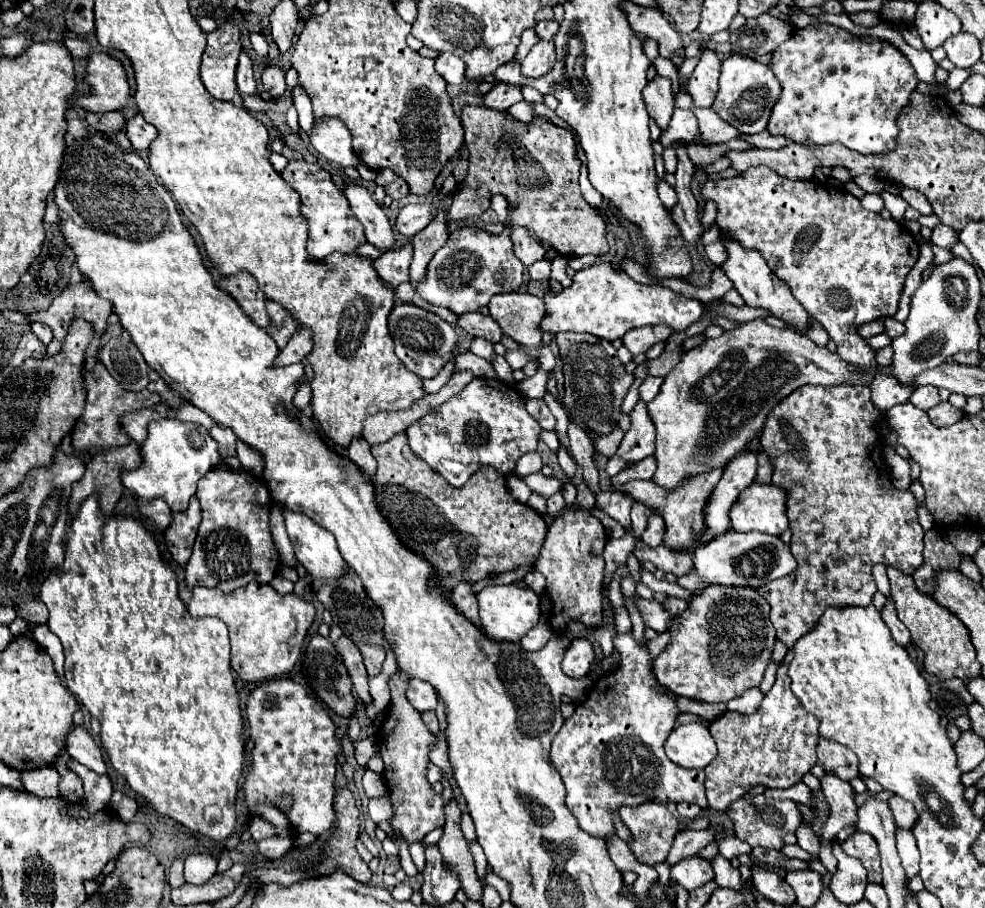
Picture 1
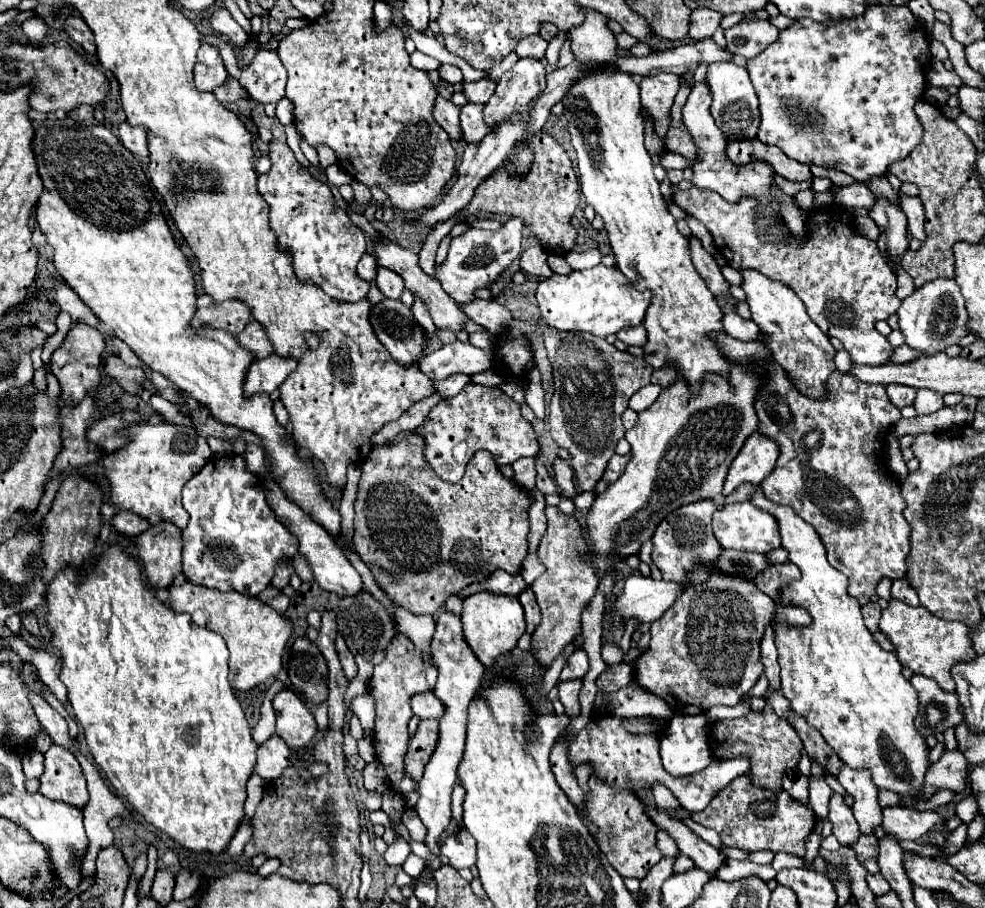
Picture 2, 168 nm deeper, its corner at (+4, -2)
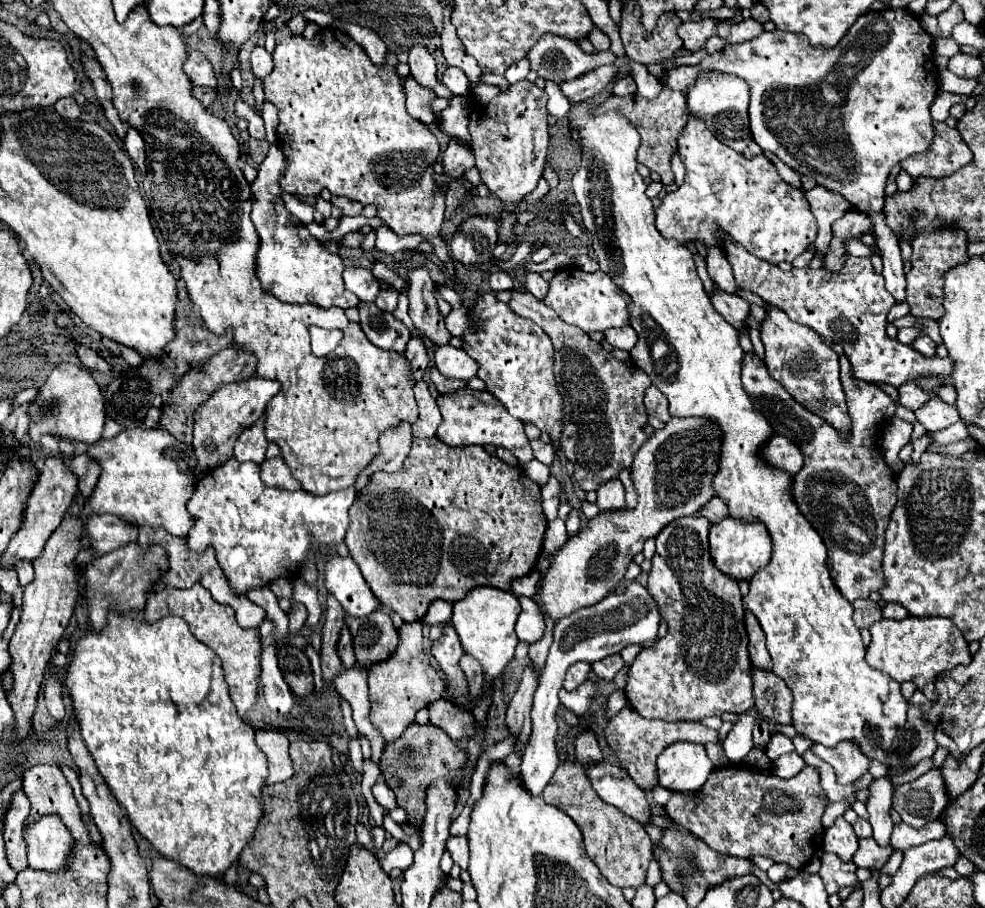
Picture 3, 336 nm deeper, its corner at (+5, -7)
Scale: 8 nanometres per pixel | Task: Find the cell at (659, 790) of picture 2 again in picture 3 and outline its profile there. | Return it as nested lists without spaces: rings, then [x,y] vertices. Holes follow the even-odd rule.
[[[622,709],[618,715],[614,715],[608,721],[606,727],[606,741],[610,743],[610,747],[616,751],[616,755],[620,757],[622,765],[626,767],[628,775],[636,781],[638,787],[642,787],[644,791],[654,791],[658,787],[656,781],[656,757],[670,745],[676,741],[692,741],[692,743],[718,743],[718,731],[716,729],[708,729],[700,723],[688,723],[688,721],[680,721],[680,723],[668,723],[662,719],[646,719],[640,717],[634,709]]]

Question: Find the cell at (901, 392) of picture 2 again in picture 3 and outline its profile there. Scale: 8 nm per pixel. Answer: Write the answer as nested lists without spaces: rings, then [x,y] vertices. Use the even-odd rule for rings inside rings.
[[[908,381],[906,385],[900,385],[898,387],[898,401],[900,405],[916,411],[918,407],[922,407],[932,395],[922,391],[922,389],[916,389],[916,385],[912,385],[912,381]]]

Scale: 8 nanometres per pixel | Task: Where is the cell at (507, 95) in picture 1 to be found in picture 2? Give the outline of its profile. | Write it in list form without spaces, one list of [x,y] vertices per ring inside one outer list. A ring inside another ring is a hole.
[[[465,104],[461,108],[461,140],[467,144],[479,144],[489,132],[489,128],[485,128],[485,124],[481,122],[481,108],[483,104]]]

